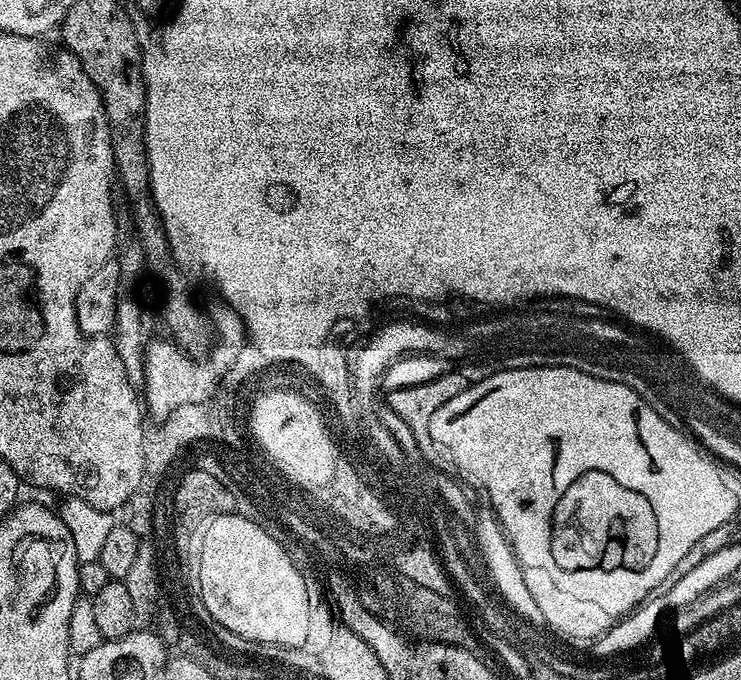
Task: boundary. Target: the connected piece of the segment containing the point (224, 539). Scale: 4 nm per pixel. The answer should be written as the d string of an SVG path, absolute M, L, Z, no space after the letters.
M222 513L214 522L203 525L198 536L198 587L201 600L214 616L228 630L250 639L255 644L280 645L284 649L299 649L308 636L308 624L314 619L308 613L308 584L302 573L296 569L288 552L267 532L263 523L252 516L240 516L238 513Z

